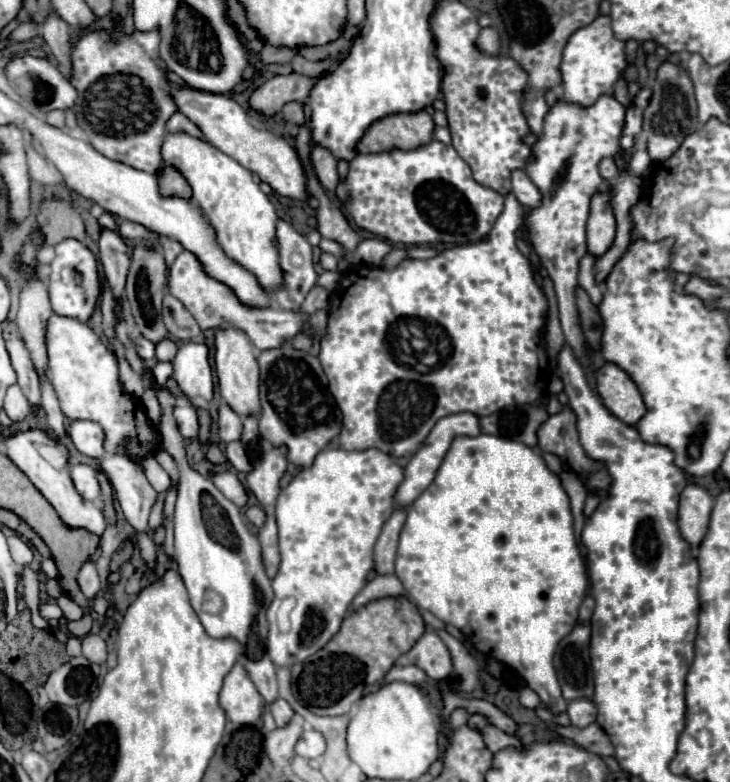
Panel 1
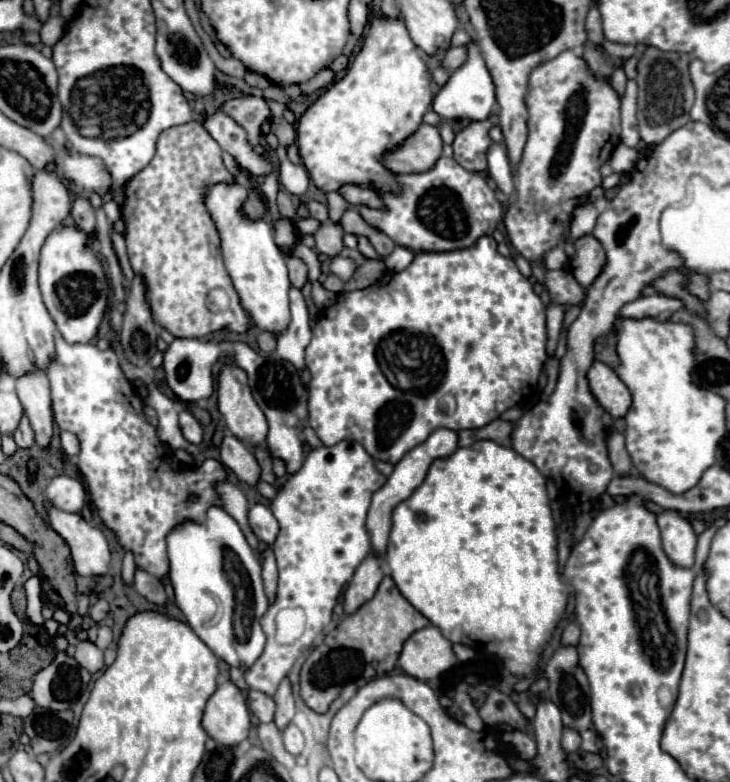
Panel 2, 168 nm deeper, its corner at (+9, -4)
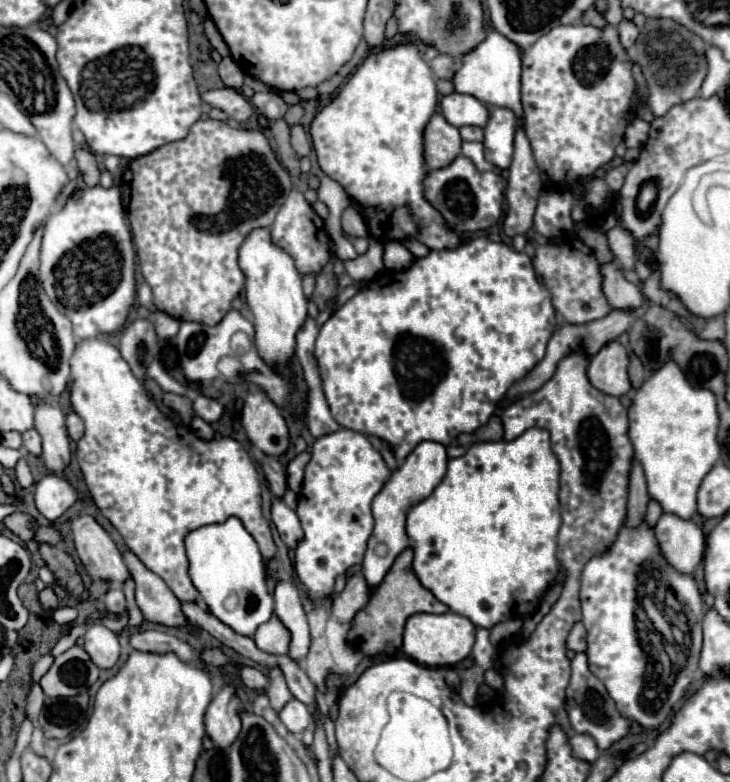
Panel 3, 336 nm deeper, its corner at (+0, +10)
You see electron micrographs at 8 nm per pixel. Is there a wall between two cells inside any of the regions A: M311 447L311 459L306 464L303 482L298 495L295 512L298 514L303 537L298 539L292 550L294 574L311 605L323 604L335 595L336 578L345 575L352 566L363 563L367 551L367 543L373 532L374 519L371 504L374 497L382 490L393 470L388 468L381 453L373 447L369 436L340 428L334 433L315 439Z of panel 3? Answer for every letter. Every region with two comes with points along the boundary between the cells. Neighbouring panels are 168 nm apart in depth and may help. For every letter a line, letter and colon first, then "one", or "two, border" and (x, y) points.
A: one

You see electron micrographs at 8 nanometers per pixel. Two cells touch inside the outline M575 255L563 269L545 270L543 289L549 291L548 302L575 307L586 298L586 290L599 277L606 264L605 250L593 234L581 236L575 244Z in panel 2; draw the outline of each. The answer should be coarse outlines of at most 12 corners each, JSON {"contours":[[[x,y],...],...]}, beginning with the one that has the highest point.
{"contours":[[[593,234],[581,236],[569,266],[589,290],[605,267],[605,250]],[[572,268],[543,269],[548,302],[575,307],[586,290]]]}

